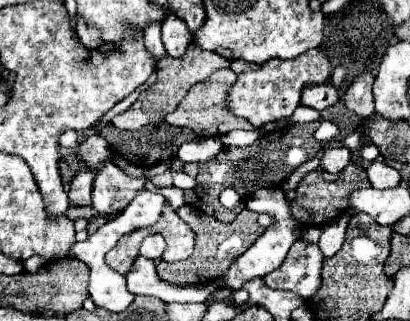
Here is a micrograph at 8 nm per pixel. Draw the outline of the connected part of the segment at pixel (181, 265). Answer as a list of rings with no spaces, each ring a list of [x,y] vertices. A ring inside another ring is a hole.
[[[183,205],[179,209],[179,217],[191,227],[191,231],[195,233],[195,251],[191,253],[189,259],[185,261],[177,261],[177,263],[159,263],[157,265],[157,273],[163,281],[167,283],[175,283],[175,285],[197,285],[197,283],[209,283],[217,277],[223,277],[223,273],[227,273],[229,265],[241,255],[245,253],[253,241],[265,231],[263,227],[257,225],[257,213],[243,209],[233,223],[221,223],[209,215],[205,215],[203,211],[195,209],[193,205]]]

